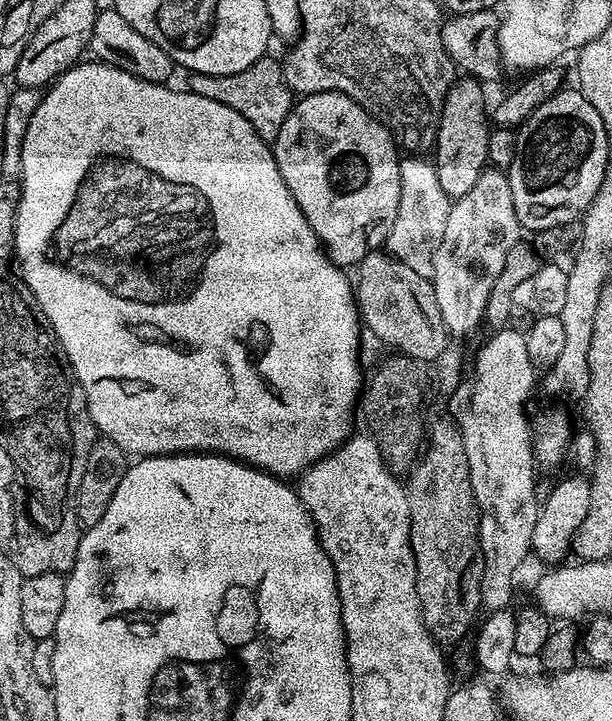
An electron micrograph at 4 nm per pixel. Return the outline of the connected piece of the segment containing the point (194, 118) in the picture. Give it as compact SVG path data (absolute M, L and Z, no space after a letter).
M77 62L77 63L76 63L76 64L75 64L75 65L73 65L73 66L72 66L72 67L71 67L71 68L68 68L68 69L66 69L66 70L65 70L65 71L64 71L64 72L63 72L63 73L61 73L61 75L60 75L60 76L58 76L58 77L57 77L57 78L56 78L56 79L55 79L55 81L54 81L54 83L53 83L53 84L52 84L52 85L51 85L51 87L49 87L49 88L48 88L48 89L47 89L47 91L45 91L45 92L44 92L44 93L43 93L43 95L41 95L41 97L40 97L40 105L38 105L38 106L37 106L37 108L36 108L36 109L35 109L35 110L34 110L34 114L33 114L33 115L32 115L32 117L31 117L31 118L30 118L30 126L29 126L29 127L28 127L28 129L27 129L27 130L26 130L26 134L25 134L25 135L24 135L24 141L23 141L23 142L22 142L22 150L21 150L21 151L20 151L20 171L19 171L19 175L20 175L20 176L21 176L21 177L23 177L23 176L24 176L24 184L23 184L23 183L22 183L22 187L21 187L21 188L20 188L20 201L19 201L19 202L18 202L18 206L17 206L17 207L16 207L16 225L15 225L15 226L14 226L14 260L15 260L15 263L16 263L16 264L17 264L17 265L18 265L18 275L19 275L19 277L20 277L20 279L21 279L21 280L23 280L23 281L24 281L24 285L26 285L26 286L27 286L27 288L28 288L28 289L29 289L29 291L31 291L31 292L32 292L32 294L33 294L33 298L34 298L34 299L35 299L35 300L36 300L36 304L37 304L37 305L38 305L38 306L39 306L39 308L40 308L40 310L41 310L41 312L43 312L43 313L44 313L44 319L45 319L45 320L47 320L47 321L48 321L48 326L49 326L49 328L51 328L51 330L52 330L52 335L53 335L53 336L55 336L55 337L56 337L56 339L57 339L57 341L58 341L58 344L59 344L59 347L60 347L60 348L61 348L61 349L62 349L62 352L63 352L63 355L64 355L64 356L65 356L65 357L66 357L66 359L67 359L67 361L68 361L68 363L69 363L69 365L70 365L70 367L71 367L71 369L72 369L72 375L73 375L73 376L75 376L75 378L76 378L76 380L77 380L77 382L78 382L78 383L79 383L79 384L80 384L80 385L81 385L81 386L82 386L82 390L83 390L83 391L84 391L84 393L85 393L85 394L86 394L86 402L90 402L90 411L91 411L91 412L92 412L92 413L93 413L93 414L94 414L94 415L96 415L96 420L97 420L97 422L98 422L98 427L99 427L99 428L104 428L104 433L106 433L106 434L110 434L110 435L112 435L112 437L114 437L114 442L115 442L115 443L116 443L116 445L118 445L118 446L119 446L119 448L120 448L120 449L121 449L121 450L123 450L123 451L124 451L124 453L125 453L125 454L127 454L127 455L128 455L128 456L129 456L129 457L132 457L132 458L143 458L143 457L145 457L145 456L174 456L174 455L177 455L177 454L215 454L215 455L217 455L217 456L231 456L231 457L232 457L232 459L233 459L233 460L238 460L238 461L240 461L240 463L241 463L241 464L250 464L250 465L252 465L252 467L254 467L254 468L259 468L259 469L260 469L260 471L262 471L262 472L268 472L268 473L269 473L269 474L270 474L270 475L271 475L271 476L274 476L274 477L277 477L277 478L296 478L296 477L299 477L299 475L300 475L300 473L302 473L302 472L305 472L305 471L306 471L306 470L307 470L307 469L308 469L308 468L309 468L309 467L310 467L310 466L311 466L311 465L312 465L312 464L316 464L316 463L317 463L317 462L319 462L319 460L320 460L320 459L322 459L322 457L324 457L324 456L329 456L329 455L330 455L330 454L331 454L331 452L332 452L332 451L333 451L333 450L334 450L334 449L335 449L335 448L339 448L339 447L340 447L340 445L341 445L341 444L343 444L343 443L344 443L344 441L345 441L345 440L347 440L347 439L348 439L348 437L349 437L349 436L351 436L351 435L353 435L353 432L354 432L354 428L352 428L352 407L354 407L354 406L355 406L355 404L356 404L356 407L357 407L357 404L358 404L358 397L359 397L359 396L360 396L360 395L361 395L361 392L362 392L362 380L361 380L361 384L360 384L360 372L362 372L362 365L361 365L361 363L360 363L360 335L361 335L361 331L362 331L362 321L361 321L361 314L360 314L360 309L359 309L359 307L358 307L358 305L357 305L357 299L356 299L356 297L355 297L355 295L354 295L354 284L353 284L353 281L352 281L352 280L351 280L351 279L350 279L350 281L348 281L348 276L347 276L347 274L346 274L346 273L344 273L344 272L347 272L347 271L345 271L345 269L344 269L344 268L343 268L343 267L341 267L341 265L339 265L339 264L335 264L335 262L333 262L333 261L332 261L332 260L329 260L329 259L328 259L328 253L327 253L327 252L325 252L325 251L323 251L323 250L322 250L322 245L321 245L321 243L320 243L320 240L319 240L319 238L317 238L317 237L316 237L316 235L315 235L315 234L314 234L314 230L313 230L313 229L312 229L312 227L311 227L311 226L310 226L310 224L309 224L309 223L308 223L308 222L306 222L306 216L305 216L305 215L304 215L304 214L302 214L302 210L298 210L298 202L294 202L294 198L293 198L293 197L292 197L292 195L291 195L291 194L290 194L290 190L286 190L286 182L282 182L282 174L281 174L281 173L280 173L280 171L279 171L279 170L278 170L278 162L277 162L277 161L276 161L276 153L275 153L275 151L273 151L273 149L272 149L272 148L271 148L271 147L270 147L270 144L269 144L269 141L267 141L267 140L264 140L264 139L263 139L263 138L262 138L262 137L260 137L260 136L259 136L259 135L258 135L258 134L257 134L257 132L256 132L256 131L255 131L255 130L254 130L254 126L250 126L250 122L246 122L246 118L242 118L242 114L238 114L238 110L230 110L230 106L222 106L222 102L210 102L210 98L202 98L202 97L201 97L201 96L199 96L199 95L198 95L198 94L194 94L194 93L193 93L193 92L190 92L190 91L187 91L187 90L181 90L181 92L175 92L175 90L174 90L174 89L172 89L172 86L165 86L165 85L163 85L163 84L148 84L148 83L147 83L147 82L146 82L146 81L144 81L144 80L140 80L140 79L138 79L138 78L137 78L137 77L136 77L136 76L131 76L131 75L130 75L130 74L126 74L126 73L125 73L125 72L123 72L123 71L122 71L122 70L118 70L118 69L117 69L117 68L115 68L115 67L114 67L114 66L110 66L110 65L109 65L109 64L102 64L102 63L99 63L99 62L91 62L91 63L92 63L92 64L84 64L84 63L85 63L85 62Z

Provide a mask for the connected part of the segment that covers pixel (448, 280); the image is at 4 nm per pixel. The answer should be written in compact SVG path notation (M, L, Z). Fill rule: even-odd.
M486 170L466 190L466 194L455 197L451 201L446 218L446 231L442 233L442 242L438 242L438 250L434 250L434 274L430 277L437 294L438 309L447 331L454 337L464 336L476 328L476 323L483 321L487 299L491 287L498 279L498 274L505 265L506 254L521 239L522 229L518 222L518 214L514 214L514 198L510 194L510 182L507 175L500 170Z

